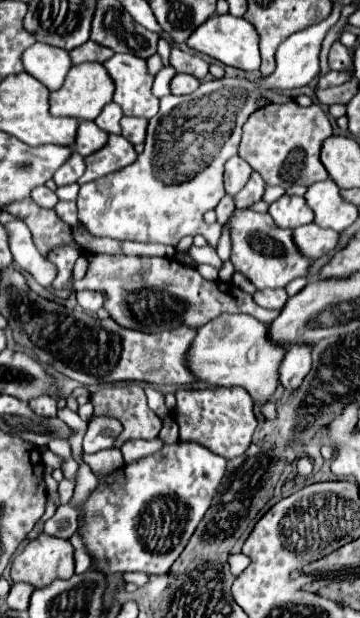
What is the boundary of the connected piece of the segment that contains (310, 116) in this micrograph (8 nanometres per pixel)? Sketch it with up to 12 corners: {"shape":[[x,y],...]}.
{"shape":[[270,103],[242,127],[238,155],[266,185],[326,181],[320,105]]}

